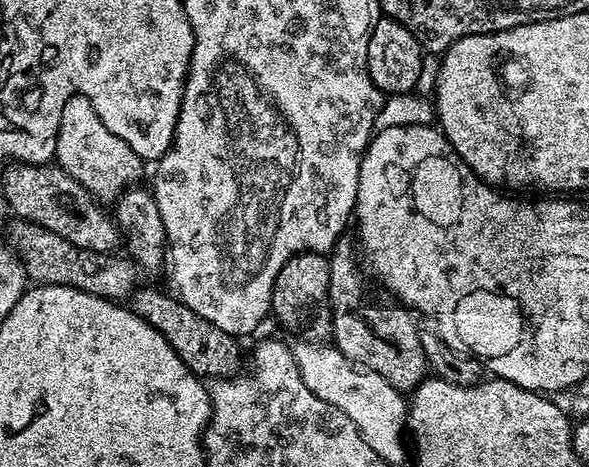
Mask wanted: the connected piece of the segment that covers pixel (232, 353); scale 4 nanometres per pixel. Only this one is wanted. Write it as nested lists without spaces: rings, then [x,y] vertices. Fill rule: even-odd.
[[[144,287],[137,288],[131,296],[131,310],[165,337],[194,375],[202,379],[225,378],[239,370],[240,347],[235,336],[204,321],[175,296],[170,297],[152,287]]]

